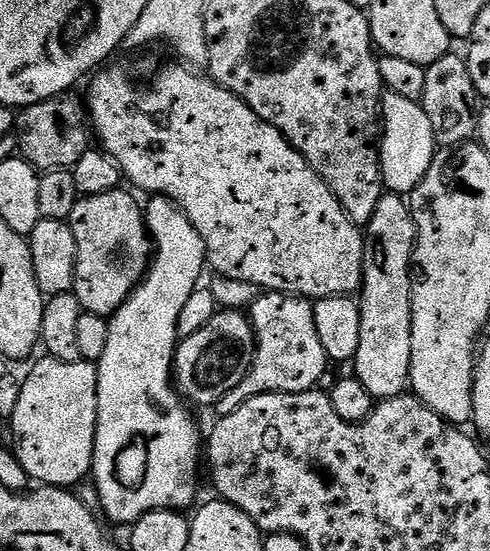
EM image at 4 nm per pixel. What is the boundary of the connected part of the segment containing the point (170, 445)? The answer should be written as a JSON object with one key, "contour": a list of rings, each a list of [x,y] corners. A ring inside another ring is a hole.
{"contour":[[[158,195],[148,201],[151,202],[146,202],[145,216],[147,232],[153,238],[151,268],[124,305],[110,318],[109,344],[105,347],[105,355],[101,355],[97,363],[97,427],[89,477],[95,480],[93,488],[99,497],[98,508],[103,509],[102,516],[124,527],[134,525],[146,513],[158,509],[187,511],[187,508],[190,510],[196,504],[201,450],[205,445],[204,438],[199,438],[199,429],[191,418],[192,410],[173,384],[173,366],[177,342],[180,340],[177,319],[189,295],[200,288],[202,281],[199,280],[207,265],[207,248],[201,235],[197,235],[197,227],[189,223],[183,210],[174,201]]]}

